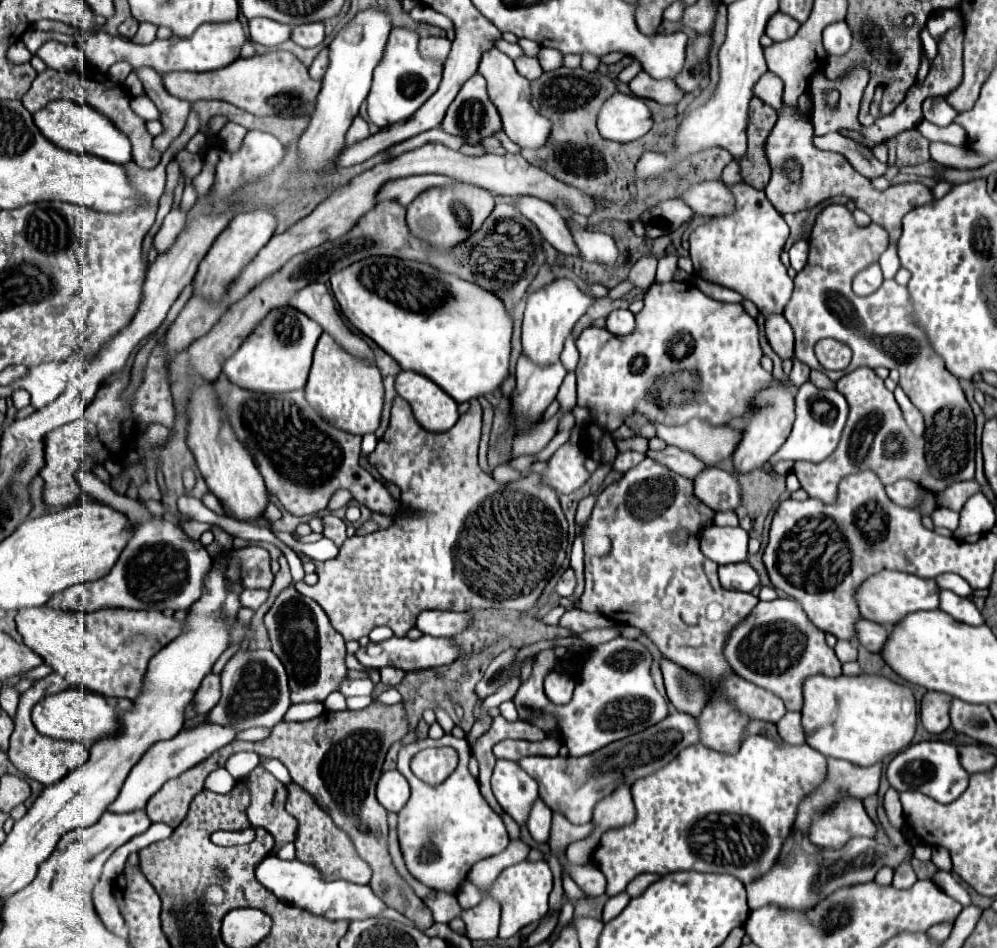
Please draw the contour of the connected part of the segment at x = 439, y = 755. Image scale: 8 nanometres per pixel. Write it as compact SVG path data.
M428 748L412 758L412 772L428 784L440 784L452 774L456 764L458 754L453 748Z

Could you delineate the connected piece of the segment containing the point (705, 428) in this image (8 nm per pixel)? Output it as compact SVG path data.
M698 418L674 428L656 424L656 430L666 444L692 452L706 466L714 466L732 456L744 434L742 430L734 430L730 426L712 426L710 422Z

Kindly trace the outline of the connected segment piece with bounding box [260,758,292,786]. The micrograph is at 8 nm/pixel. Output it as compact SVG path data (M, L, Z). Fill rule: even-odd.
M262 758L262 760L260 760L260 764L262 764L264 768L268 768L268 770L270 770L270 772L272 772L272 774L274 774L274 776L276 776L276 778L282 782L282 784L286 784L286 786L288 786L288 784L292 782L292 780L290 780L290 776L288 776L288 772L286 772L286 768L284 768L280 762Z

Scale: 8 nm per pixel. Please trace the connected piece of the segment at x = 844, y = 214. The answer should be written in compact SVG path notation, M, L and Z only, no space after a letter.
M828 204L816 216L808 244L808 262L794 278L794 294L784 310L786 318L770 316L766 320L766 336L772 350L782 360L794 356L814 370L820 368L820 360L826 368L822 372L832 382L860 366L896 368L900 372L902 390L926 418L926 462L932 476L946 478L950 482L974 480L976 446L972 408L958 384L958 378L946 370L942 356L934 352L926 332L916 324L908 288L898 286L896 282L886 282L870 296L856 296L852 292L852 278L870 266L870 254L882 254L888 248L888 232L874 222L870 226L858 226L844 204Z

